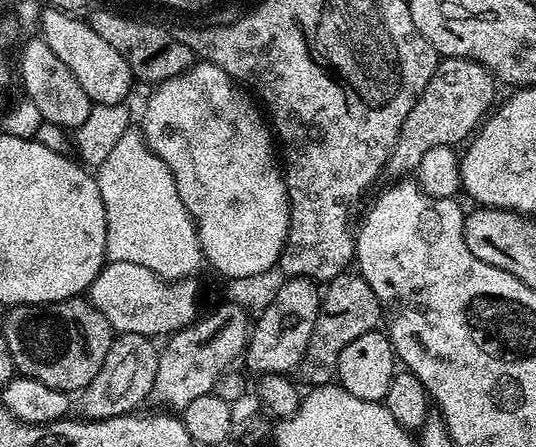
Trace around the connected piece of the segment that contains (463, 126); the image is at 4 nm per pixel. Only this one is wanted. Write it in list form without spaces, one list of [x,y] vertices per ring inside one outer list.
[[[442,57],[415,108],[411,108],[407,120],[403,120],[403,128],[399,128],[397,143],[389,151],[388,173],[397,174],[393,176],[412,175],[431,148],[448,146],[451,140],[464,143],[490,113],[493,97],[497,94],[496,85],[494,75],[480,62],[472,62],[470,58]]]

